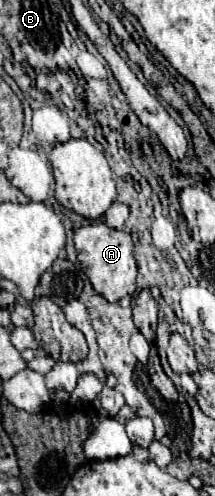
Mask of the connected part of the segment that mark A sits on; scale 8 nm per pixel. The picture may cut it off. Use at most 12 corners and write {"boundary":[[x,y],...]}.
{"boundary":[[104,222],[74,232],[78,262],[108,302],[136,292],[134,244]]}

